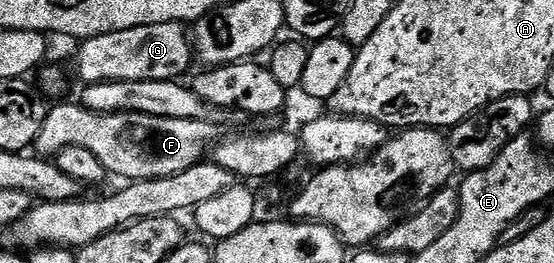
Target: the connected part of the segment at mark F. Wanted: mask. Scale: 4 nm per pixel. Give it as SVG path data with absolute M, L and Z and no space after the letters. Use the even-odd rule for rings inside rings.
M64 102L53 103L48 109L34 145L35 155L55 158L66 146L82 146L82 150L90 150L90 154L102 162L105 173L112 175L113 172L124 182L161 180L182 174L182 170L201 163L217 139L217 125L206 120L158 118L132 112L96 113L80 102L60 103Z

